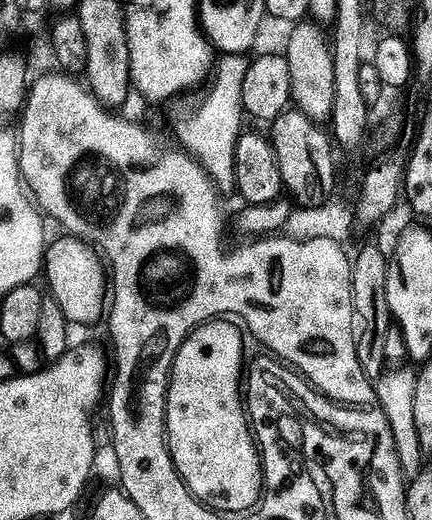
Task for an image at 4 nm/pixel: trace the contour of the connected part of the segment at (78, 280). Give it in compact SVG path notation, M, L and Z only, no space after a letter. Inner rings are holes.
M62 235L59 241L51 240L44 254L44 281L45 277L50 284L49 296L59 305L71 326L94 325L101 317L103 320L108 309L108 269L103 258L87 242L69 235Z

